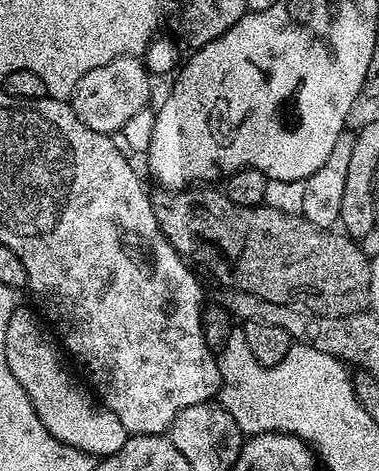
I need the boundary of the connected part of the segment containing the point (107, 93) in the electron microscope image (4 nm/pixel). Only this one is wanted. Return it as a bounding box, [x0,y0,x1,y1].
[71,56,151,135]

